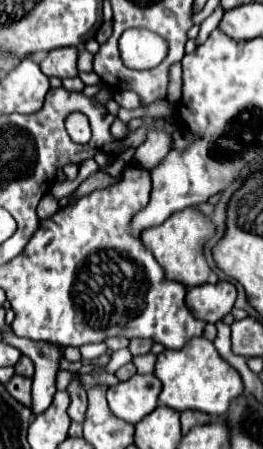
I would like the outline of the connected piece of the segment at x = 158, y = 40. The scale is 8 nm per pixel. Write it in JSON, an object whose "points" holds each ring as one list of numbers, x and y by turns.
{"points":[[127,29,119,39,121,59,129,69,151,69,167,57,167,41,149,29]]}

